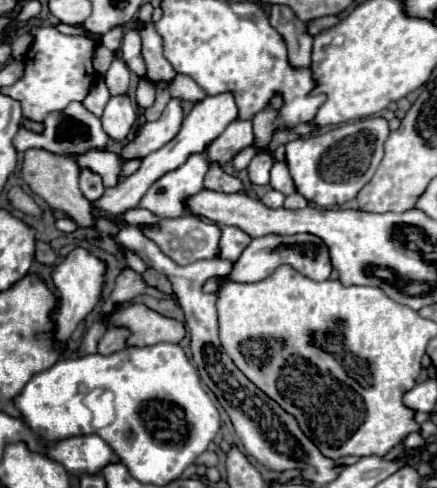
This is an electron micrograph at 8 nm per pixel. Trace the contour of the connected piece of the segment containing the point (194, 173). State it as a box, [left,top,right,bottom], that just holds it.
[139,154,207,218]

